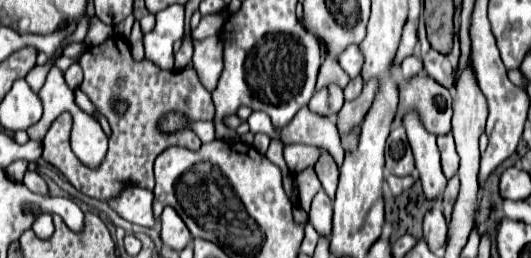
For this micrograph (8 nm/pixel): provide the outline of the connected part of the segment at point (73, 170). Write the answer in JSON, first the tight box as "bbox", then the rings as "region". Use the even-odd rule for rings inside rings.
{"bbox":[43,36,215,200],"region":[[[111,36],[101,46],[87,48],[79,64],[83,68],[83,82],[79,88],[91,98],[91,102],[111,124],[107,156],[97,168],[89,168],[75,158],[69,146],[71,116],[67,112],[59,114],[53,120],[51,130],[47,130],[43,138],[43,160],[55,166],[79,192],[97,200],[109,200],[117,196],[119,188],[127,184],[137,184],[141,188],[151,190],[155,186],[153,162],[165,148],[169,146],[181,146],[187,150],[201,148],[201,140],[191,130],[177,134],[161,134],[157,130],[157,120],[169,110],[183,112],[193,120],[213,120],[215,106],[211,94],[203,88],[193,68],[185,68],[181,72],[167,72],[157,68],[149,60],[137,62],[129,52],[127,40],[121,36]],[[117,102],[127,104],[127,110],[123,114],[117,114],[115,110]]]}

